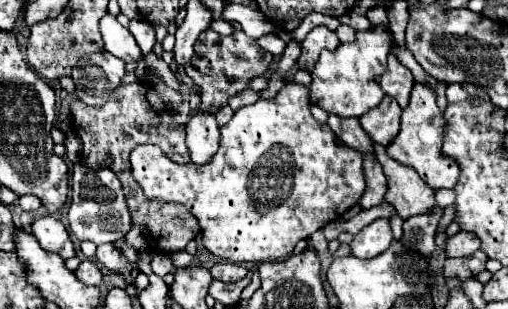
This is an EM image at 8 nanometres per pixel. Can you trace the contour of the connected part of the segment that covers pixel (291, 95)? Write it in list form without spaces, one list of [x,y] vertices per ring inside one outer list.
[[[288,81],[280,93],[270,99],[258,99],[238,109],[232,119],[220,127],[220,149],[204,163],[180,165],[164,155],[158,145],[138,145],[130,153],[130,167],[136,183],[146,197],[160,197],[184,205],[202,227],[204,247],[230,263],[282,261],[292,255],[298,241],[308,239],[316,229],[338,219],[350,207],[358,205],[366,183],[362,171],[362,153],[336,141],[334,131],[326,123],[318,123],[310,109],[310,91],[306,85]]]

